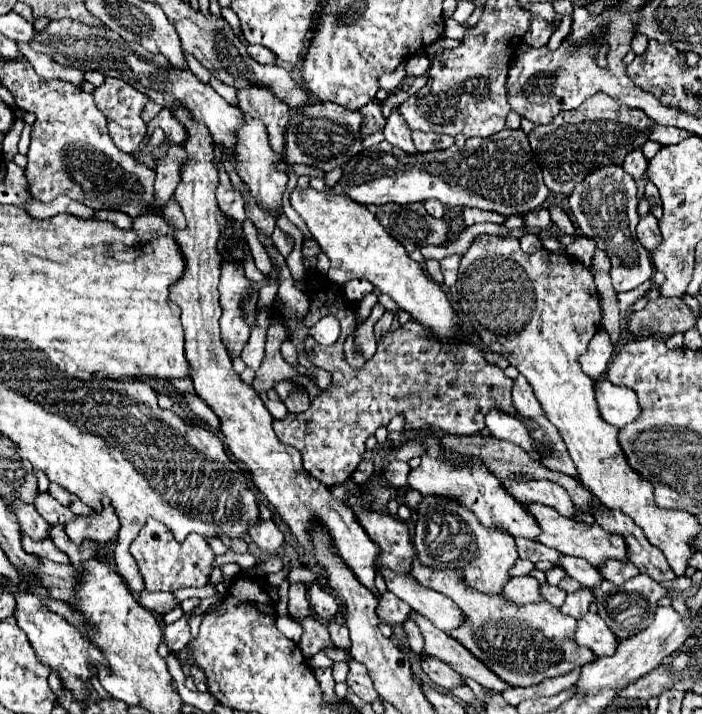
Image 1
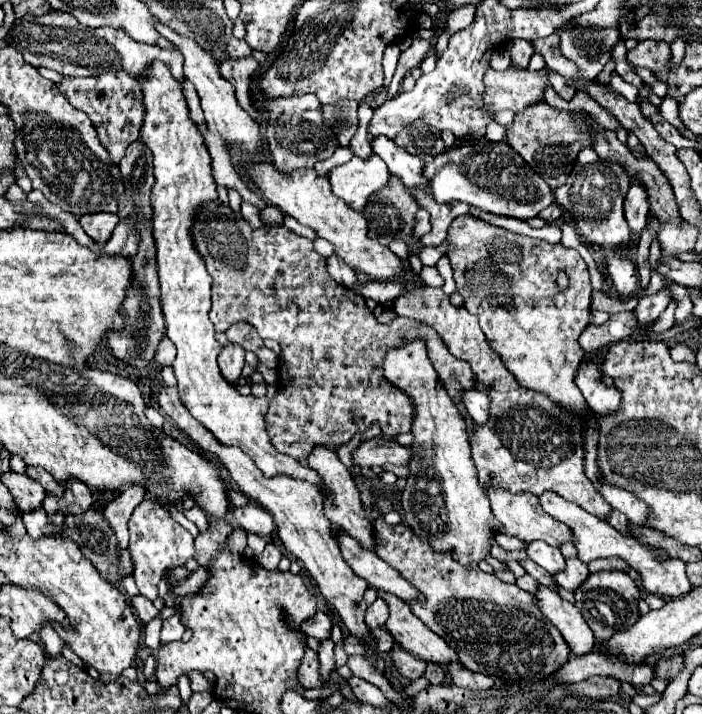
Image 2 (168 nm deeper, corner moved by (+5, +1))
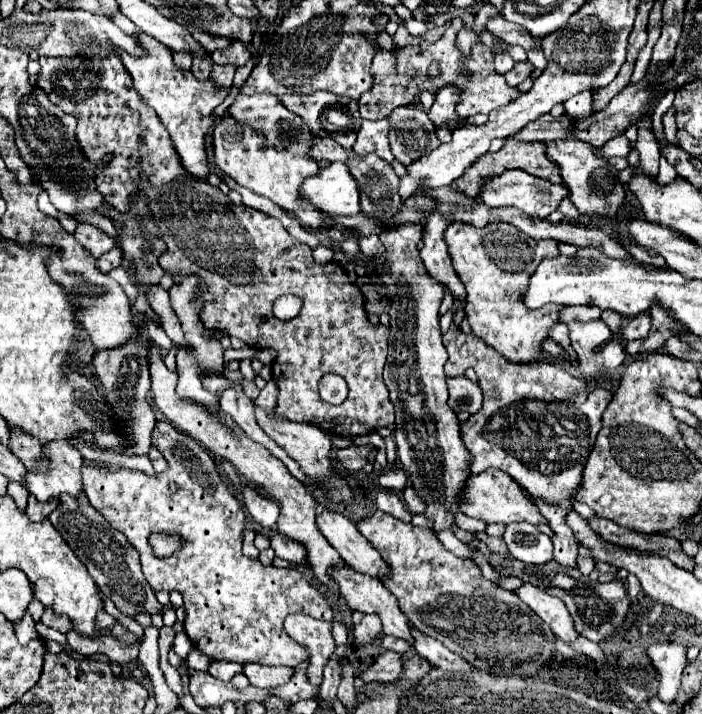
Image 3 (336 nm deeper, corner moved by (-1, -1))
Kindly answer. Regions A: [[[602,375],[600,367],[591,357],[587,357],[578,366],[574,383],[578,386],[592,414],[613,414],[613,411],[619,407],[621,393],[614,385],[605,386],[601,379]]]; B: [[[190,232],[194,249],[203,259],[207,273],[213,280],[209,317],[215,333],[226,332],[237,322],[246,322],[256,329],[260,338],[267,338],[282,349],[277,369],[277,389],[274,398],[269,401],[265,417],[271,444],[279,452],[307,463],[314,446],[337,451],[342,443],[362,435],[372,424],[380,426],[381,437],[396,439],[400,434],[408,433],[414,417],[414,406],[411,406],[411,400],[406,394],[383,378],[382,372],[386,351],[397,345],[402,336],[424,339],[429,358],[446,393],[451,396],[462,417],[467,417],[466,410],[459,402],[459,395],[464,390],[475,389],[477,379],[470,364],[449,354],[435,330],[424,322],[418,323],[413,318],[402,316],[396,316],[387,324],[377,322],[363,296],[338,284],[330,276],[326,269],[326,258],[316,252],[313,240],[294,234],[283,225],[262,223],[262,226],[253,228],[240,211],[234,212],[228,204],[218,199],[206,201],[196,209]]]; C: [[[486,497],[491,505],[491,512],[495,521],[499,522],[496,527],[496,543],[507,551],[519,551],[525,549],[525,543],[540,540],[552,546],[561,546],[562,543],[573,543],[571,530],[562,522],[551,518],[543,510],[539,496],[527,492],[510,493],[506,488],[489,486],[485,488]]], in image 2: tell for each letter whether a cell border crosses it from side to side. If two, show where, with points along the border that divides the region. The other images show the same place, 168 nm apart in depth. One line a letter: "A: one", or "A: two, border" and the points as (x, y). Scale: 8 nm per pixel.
A: one
B: one
C: two, border (496, 532), (518, 537), (524, 543)

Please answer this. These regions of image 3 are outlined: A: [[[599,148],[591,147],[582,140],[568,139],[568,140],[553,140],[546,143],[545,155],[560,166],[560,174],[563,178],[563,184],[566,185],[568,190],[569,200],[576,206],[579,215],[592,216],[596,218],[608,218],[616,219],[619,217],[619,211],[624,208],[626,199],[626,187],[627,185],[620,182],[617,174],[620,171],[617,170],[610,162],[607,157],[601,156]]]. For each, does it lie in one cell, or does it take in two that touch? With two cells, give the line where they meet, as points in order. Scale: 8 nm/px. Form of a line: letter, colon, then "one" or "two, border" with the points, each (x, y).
A: one

